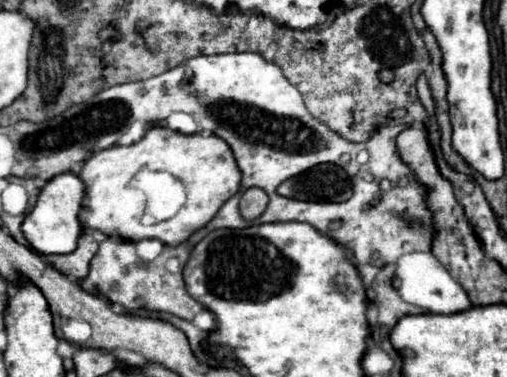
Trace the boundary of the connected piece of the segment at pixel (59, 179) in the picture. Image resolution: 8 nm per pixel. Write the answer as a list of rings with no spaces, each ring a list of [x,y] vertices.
[[[62,173],[46,183],[46,187],[38,195],[36,207],[22,223],[24,237],[28,239],[34,251],[42,255],[52,255],[52,253],[64,255],[64,253],[72,253],[78,247],[78,239],[84,229],[78,217],[84,195],[86,195],[86,185],[76,173]]]

